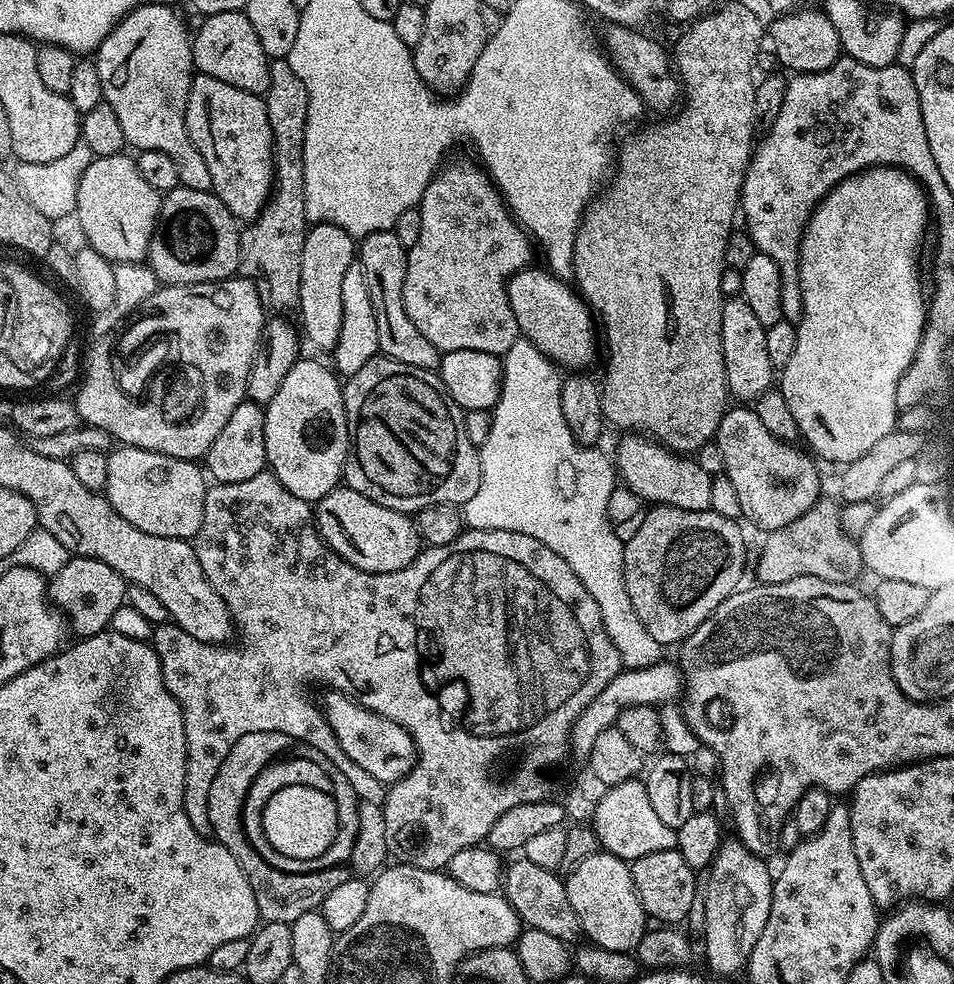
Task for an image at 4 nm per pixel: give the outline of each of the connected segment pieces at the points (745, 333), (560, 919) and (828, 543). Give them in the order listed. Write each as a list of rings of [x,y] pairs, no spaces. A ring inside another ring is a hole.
[[[728,298],[722,306],[722,358],[731,399],[736,402],[755,402],[774,384],[774,369],[766,351],[766,328],[746,306],[743,298]]]
[[[516,858],[513,864],[509,863],[504,870],[502,895],[514,906],[520,915],[521,925],[543,930],[554,938],[565,942],[579,941],[582,933],[578,914],[574,914],[574,906],[570,906],[570,898],[566,898],[564,880],[556,872],[542,870],[542,866],[534,866],[534,862],[523,858]]]
[[[821,498],[802,518],[767,533],[756,560],[756,580],[762,584],[781,584],[790,578],[822,578],[822,582],[850,584],[865,571],[860,545],[842,530],[841,505],[835,499]]]

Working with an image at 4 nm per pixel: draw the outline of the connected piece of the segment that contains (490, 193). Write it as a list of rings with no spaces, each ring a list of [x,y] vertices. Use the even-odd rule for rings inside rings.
[[[476,162],[445,163],[426,186],[418,207],[422,214],[422,230],[418,234],[418,242],[414,242],[410,249],[402,290],[410,322],[414,322],[414,326],[418,326],[422,335],[430,338],[441,353],[482,350],[486,354],[503,357],[510,346],[521,339],[520,327],[508,301],[508,279],[533,263],[533,241],[509,212],[504,197],[487,172]]]

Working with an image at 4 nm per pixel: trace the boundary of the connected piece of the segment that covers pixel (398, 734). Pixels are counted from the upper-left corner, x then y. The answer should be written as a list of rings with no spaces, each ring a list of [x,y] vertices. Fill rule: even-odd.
[[[328,690],[325,693],[324,704],[322,703],[325,722],[355,765],[362,766],[382,786],[391,786],[409,774],[415,766],[417,754],[414,738],[406,729],[382,714],[363,708],[344,692]]]

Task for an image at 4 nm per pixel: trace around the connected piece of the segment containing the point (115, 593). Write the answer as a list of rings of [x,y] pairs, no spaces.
[[[72,556],[69,557],[67,564],[49,579],[48,597],[56,607],[61,609],[67,618],[71,631],[73,628],[77,632],[75,634],[77,637],[93,636],[105,631],[111,625],[114,614],[118,614],[118,610],[125,607],[126,581],[123,576],[118,574],[118,570],[106,566],[106,562],[102,562],[98,558]]]

